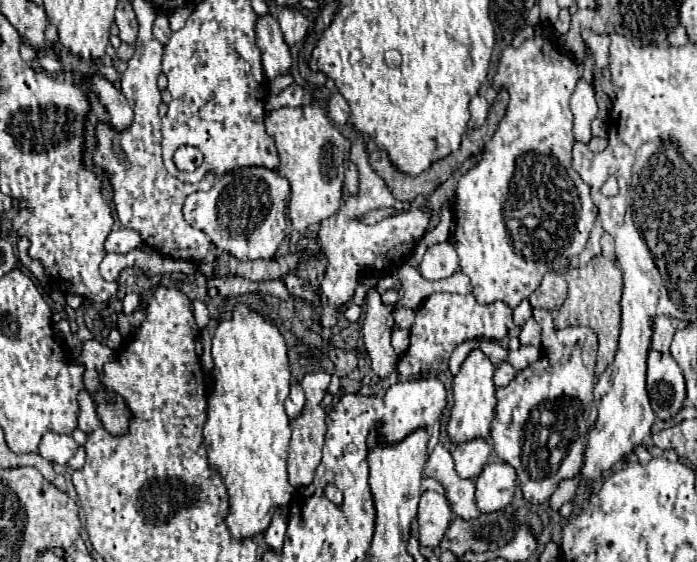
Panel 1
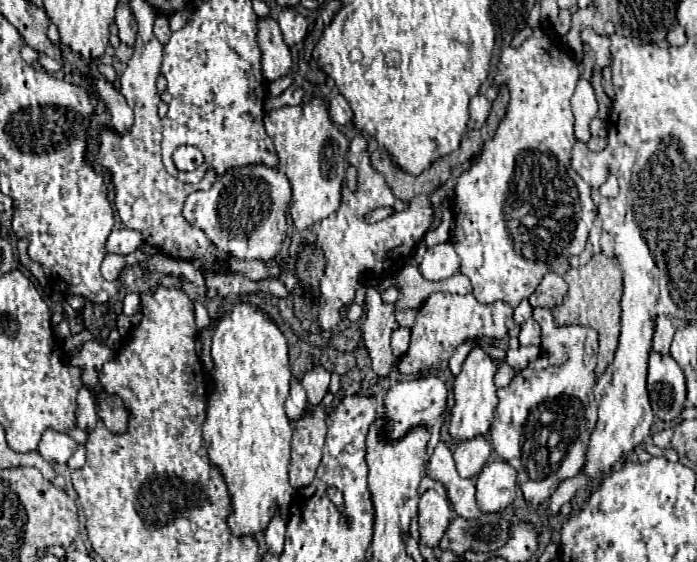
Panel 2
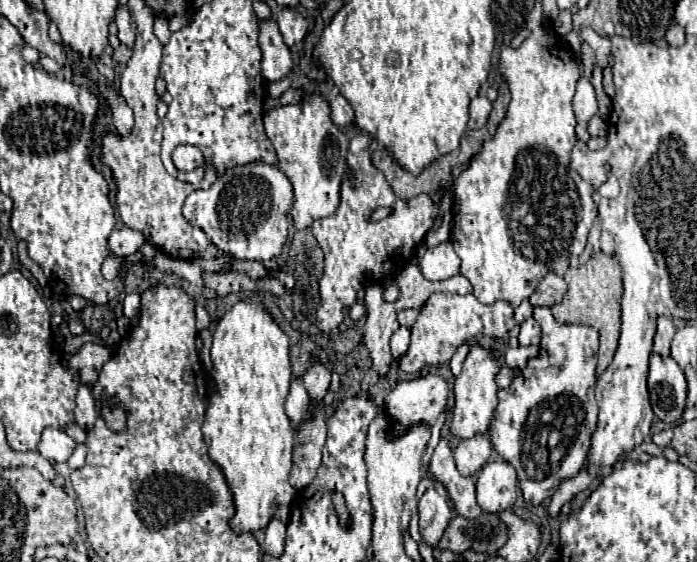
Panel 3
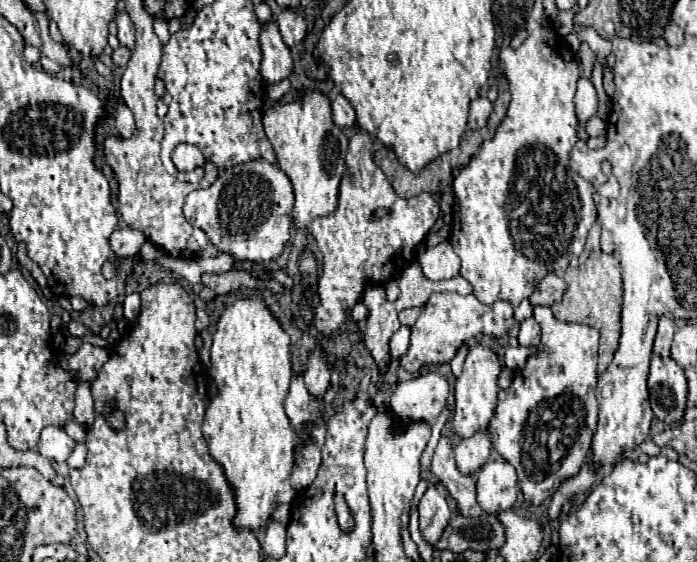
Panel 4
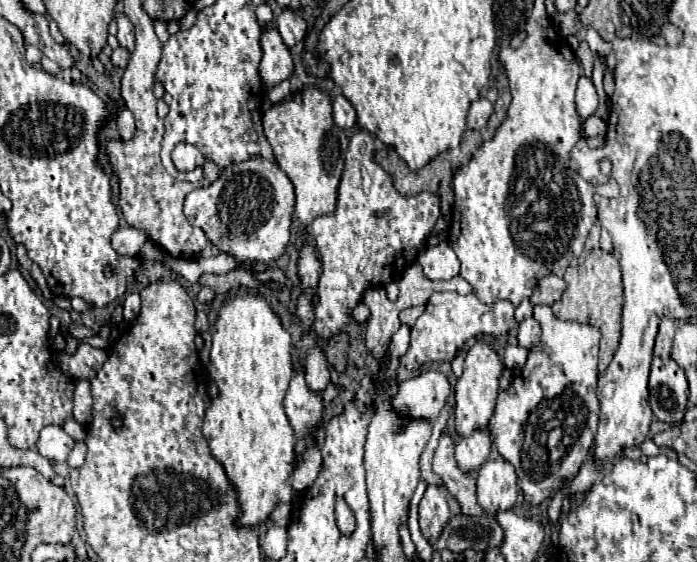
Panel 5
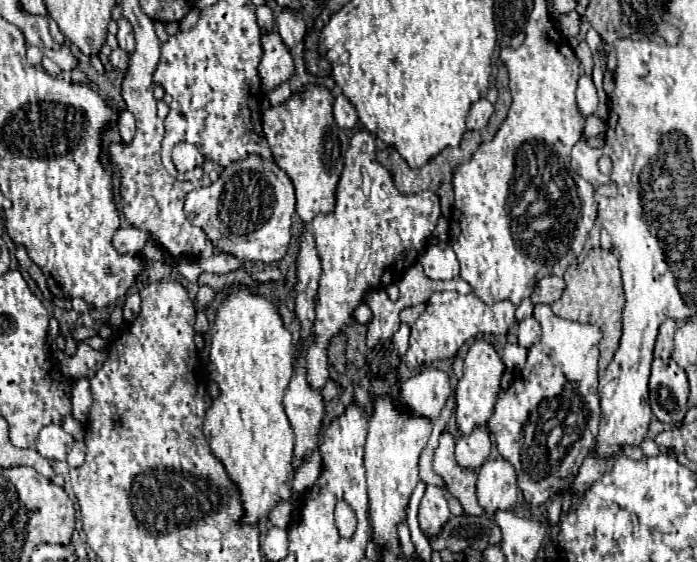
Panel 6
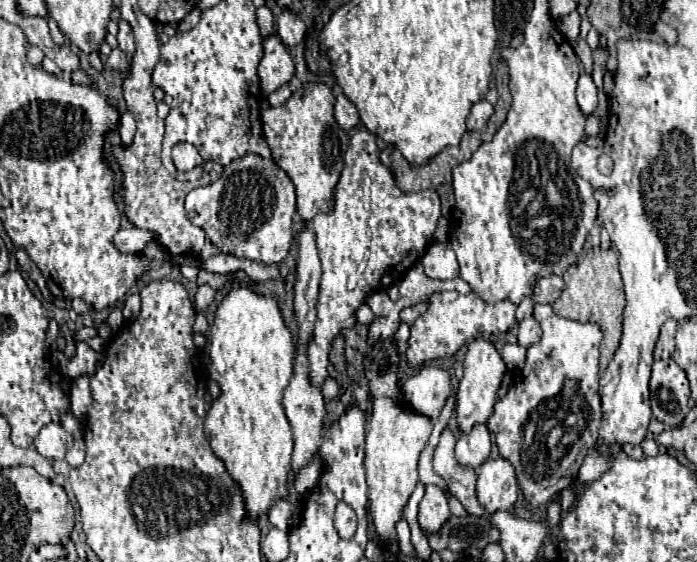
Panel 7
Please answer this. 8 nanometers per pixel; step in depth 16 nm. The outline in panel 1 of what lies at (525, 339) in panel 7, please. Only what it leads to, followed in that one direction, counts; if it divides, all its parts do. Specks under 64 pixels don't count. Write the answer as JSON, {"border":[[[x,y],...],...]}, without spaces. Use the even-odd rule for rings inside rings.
{"border":[[[534,318],[526,320],[526,324],[522,326],[522,332],[520,332],[520,342],[526,346],[526,344],[532,344],[532,346],[538,346],[540,348],[540,336],[542,336],[542,330],[538,326],[538,322]]]}

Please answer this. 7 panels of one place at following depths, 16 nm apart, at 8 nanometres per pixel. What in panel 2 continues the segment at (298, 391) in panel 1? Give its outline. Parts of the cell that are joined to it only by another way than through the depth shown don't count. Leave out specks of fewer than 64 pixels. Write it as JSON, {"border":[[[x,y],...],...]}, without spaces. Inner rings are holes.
{"border":[[[298,380],[290,384],[290,396],[286,398],[286,414],[290,420],[298,420],[306,410],[306,392]]]}

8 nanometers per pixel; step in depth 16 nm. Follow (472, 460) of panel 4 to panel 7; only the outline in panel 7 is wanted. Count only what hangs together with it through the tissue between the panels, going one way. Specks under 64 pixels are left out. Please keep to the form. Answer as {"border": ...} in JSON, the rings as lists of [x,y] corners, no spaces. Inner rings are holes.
{"border":[[[476,424],[470,434],[462,434],[456,442],[456,460],[462,466],[478,468],[490,454],[490,432],[486,424]]]}

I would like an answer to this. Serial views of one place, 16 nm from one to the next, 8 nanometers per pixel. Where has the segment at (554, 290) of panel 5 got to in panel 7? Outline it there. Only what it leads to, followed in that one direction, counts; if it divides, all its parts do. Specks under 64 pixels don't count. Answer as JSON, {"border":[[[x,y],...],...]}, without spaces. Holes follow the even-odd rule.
{"border":[[[546,276],[546,278],[540,278],[536,282],[536,288],[534,288],[534,294],[532,294],[532,300],[536,304],[552,304],[554,300],[560,298],[564,290],[564,280],[560,276]]]}

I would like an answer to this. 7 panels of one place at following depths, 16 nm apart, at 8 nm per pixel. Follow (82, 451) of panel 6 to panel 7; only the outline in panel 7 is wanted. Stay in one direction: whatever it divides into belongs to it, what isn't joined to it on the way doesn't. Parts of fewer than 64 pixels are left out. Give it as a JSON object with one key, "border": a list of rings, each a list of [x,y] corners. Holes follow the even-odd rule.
{"border":[[[80,440],[80,442],[74,442],[72,450],[68,450],[68,454],[66,454],[66,462],[68,462],[70,466],[80,466],[80,464],[84,462],[84,454],[86,454],[84,442],[82,442],[82,440]]]}

